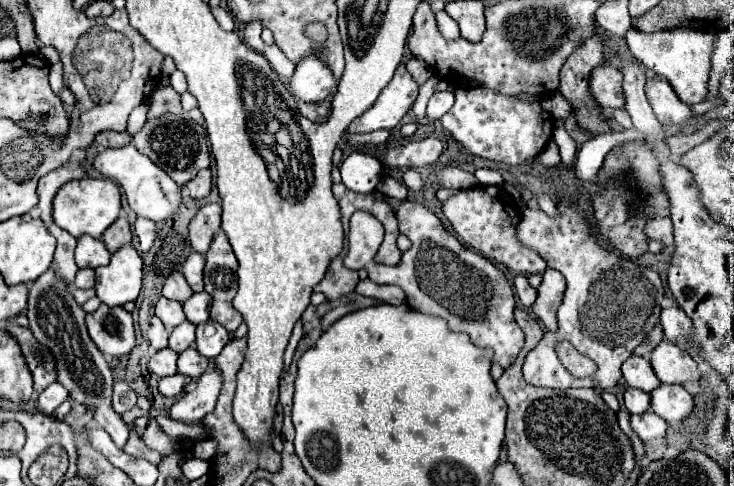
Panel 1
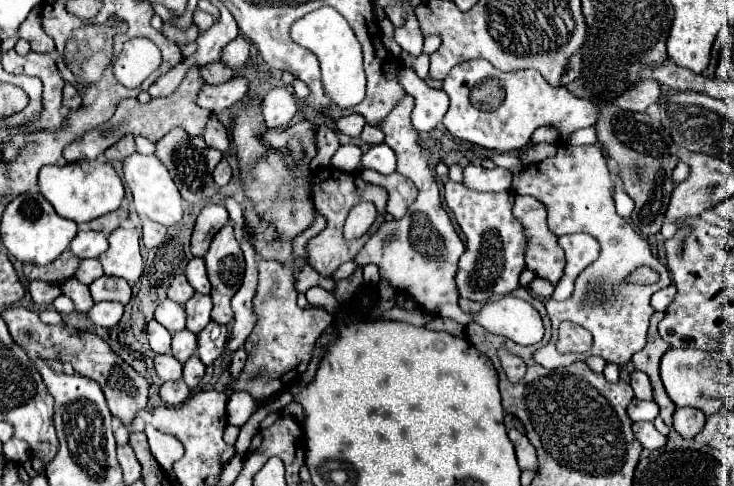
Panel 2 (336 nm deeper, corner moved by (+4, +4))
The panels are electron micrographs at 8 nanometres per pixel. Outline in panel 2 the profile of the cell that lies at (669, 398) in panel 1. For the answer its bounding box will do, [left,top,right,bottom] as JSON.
[672,408,706,438]

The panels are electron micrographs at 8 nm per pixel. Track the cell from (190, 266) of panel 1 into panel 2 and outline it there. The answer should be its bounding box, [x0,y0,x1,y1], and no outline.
[186,258,210,294]

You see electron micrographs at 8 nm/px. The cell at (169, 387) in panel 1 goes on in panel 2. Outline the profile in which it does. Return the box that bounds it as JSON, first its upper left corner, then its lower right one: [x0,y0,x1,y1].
[160,380,190,406]

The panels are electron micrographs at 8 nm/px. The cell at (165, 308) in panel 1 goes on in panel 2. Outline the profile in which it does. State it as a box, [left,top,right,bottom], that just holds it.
[154,298,186,332]

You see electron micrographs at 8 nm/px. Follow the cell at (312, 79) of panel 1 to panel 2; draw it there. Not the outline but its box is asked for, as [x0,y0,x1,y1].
[262,86,298,128]

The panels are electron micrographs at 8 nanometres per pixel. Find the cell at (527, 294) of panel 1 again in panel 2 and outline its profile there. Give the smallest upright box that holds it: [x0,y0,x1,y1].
[528,278,554,298]

